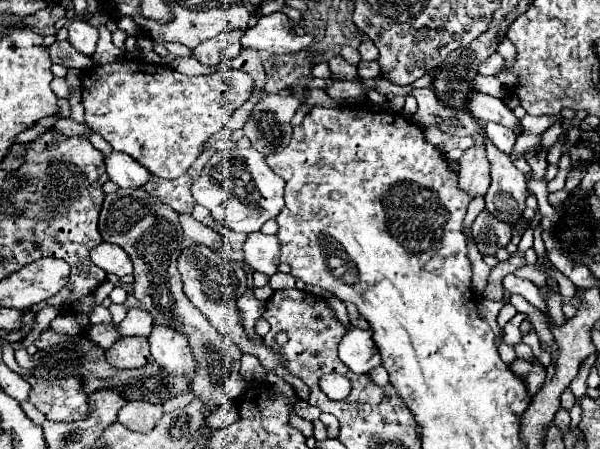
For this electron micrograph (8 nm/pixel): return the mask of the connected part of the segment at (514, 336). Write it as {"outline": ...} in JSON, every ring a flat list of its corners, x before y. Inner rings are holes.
{"outline":[[517,313,507,325,505,325,505,343,509,343,511,347,515,345,515,343,519,343,521,341,521,331,519,331,519,325,523,323,527,319,527,315,525,313]]}

